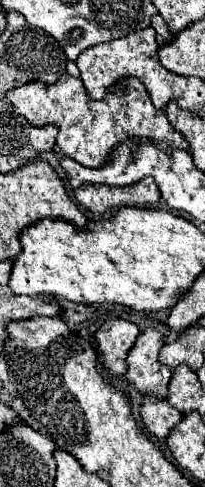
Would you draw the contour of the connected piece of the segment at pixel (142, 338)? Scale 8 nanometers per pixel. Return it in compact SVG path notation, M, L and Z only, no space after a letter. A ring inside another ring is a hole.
M144 329L128 353L126 381L132 383L142 395L156 399L166 397L166 387L172 379L170 367L158 363L158 351L164 345L164 335L156 329Z

